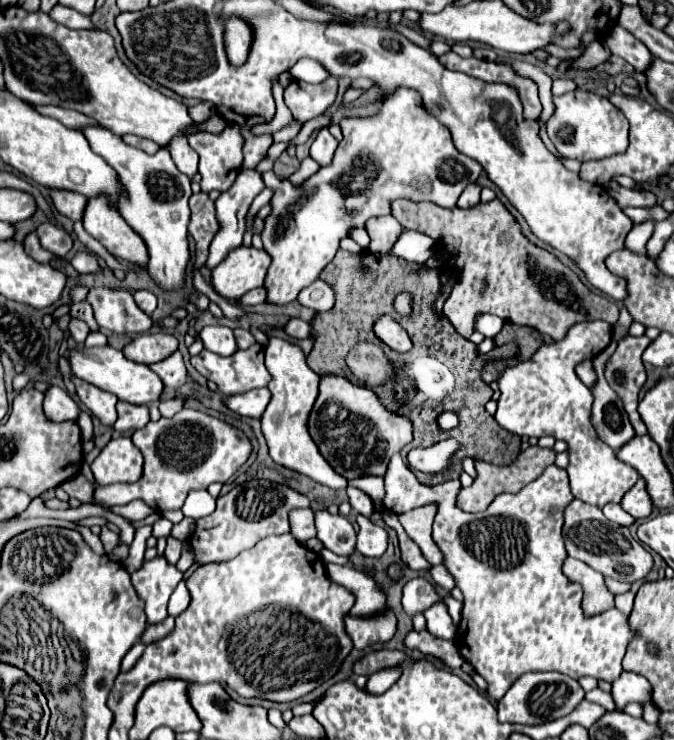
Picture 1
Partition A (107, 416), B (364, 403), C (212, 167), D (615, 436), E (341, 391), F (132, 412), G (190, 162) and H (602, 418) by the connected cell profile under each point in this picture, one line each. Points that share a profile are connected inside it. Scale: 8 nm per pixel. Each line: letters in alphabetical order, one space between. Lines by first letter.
A
B E
C
D H
F
G

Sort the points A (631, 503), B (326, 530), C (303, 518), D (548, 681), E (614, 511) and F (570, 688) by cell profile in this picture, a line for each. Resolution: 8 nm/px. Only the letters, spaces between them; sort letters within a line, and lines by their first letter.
A
B
C
D F
E

